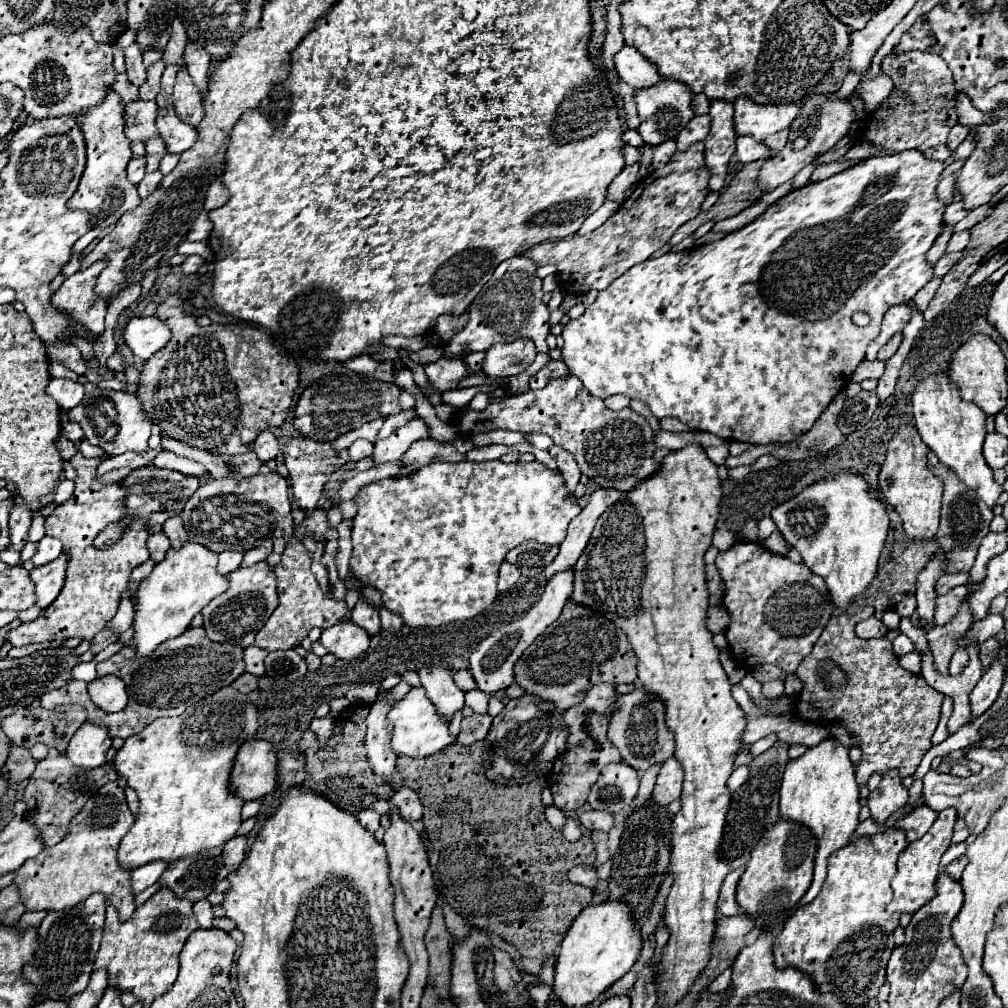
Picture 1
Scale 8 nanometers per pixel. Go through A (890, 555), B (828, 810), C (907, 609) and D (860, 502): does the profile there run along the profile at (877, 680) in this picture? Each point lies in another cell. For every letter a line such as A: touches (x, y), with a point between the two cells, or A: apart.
A: touches (869, 604)
B: touches (855, 776)
C: apart
D: touches (845, 607)

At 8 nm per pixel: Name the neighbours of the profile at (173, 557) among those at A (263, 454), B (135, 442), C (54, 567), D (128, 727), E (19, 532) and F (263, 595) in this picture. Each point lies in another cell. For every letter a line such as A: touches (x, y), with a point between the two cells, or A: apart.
A: apart
B: apart
C: apart
D: touches (159, 645)
E: apart
F: touches (217, 595)

